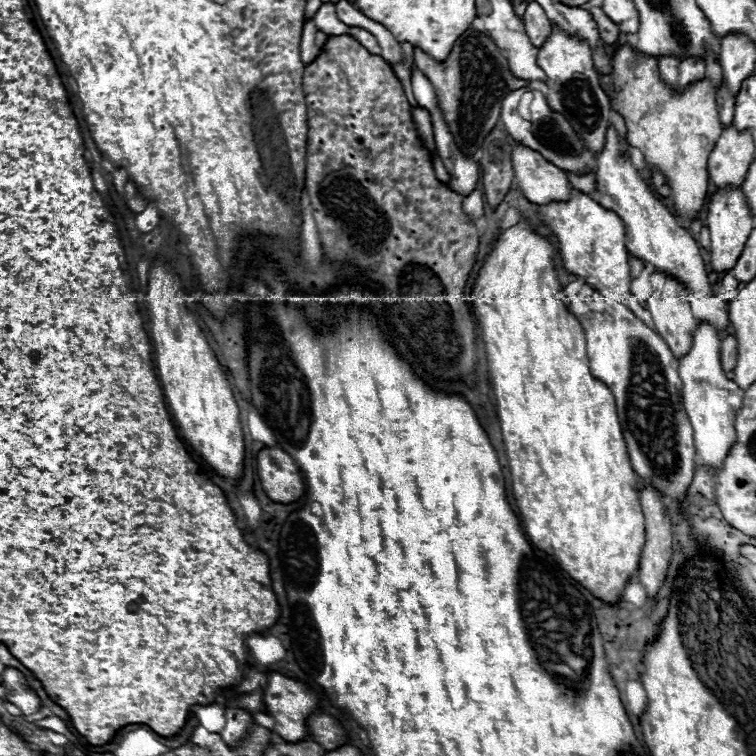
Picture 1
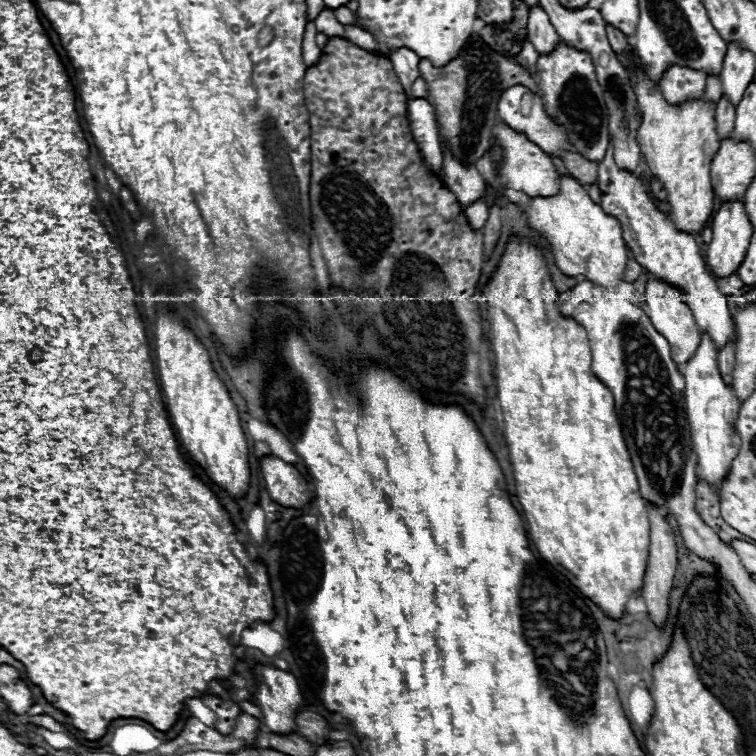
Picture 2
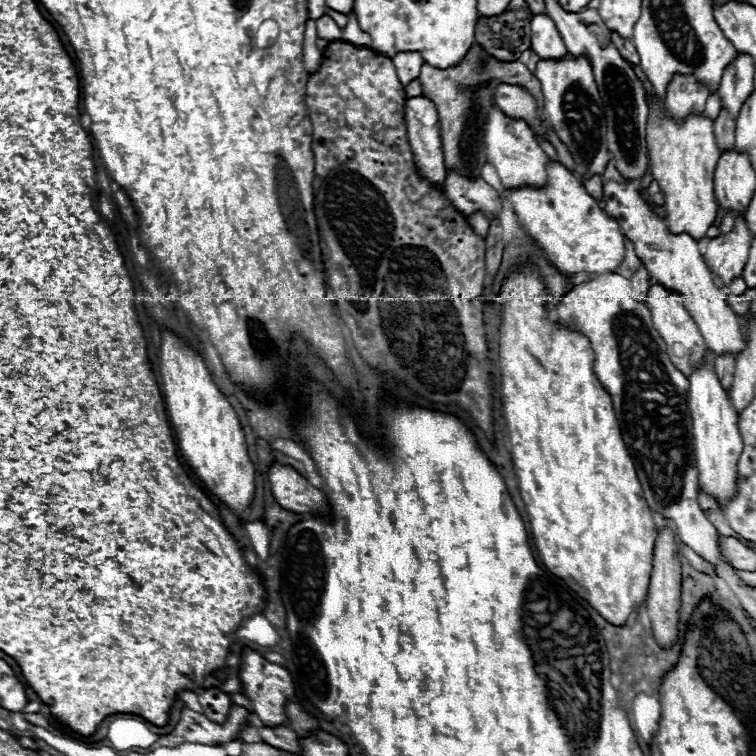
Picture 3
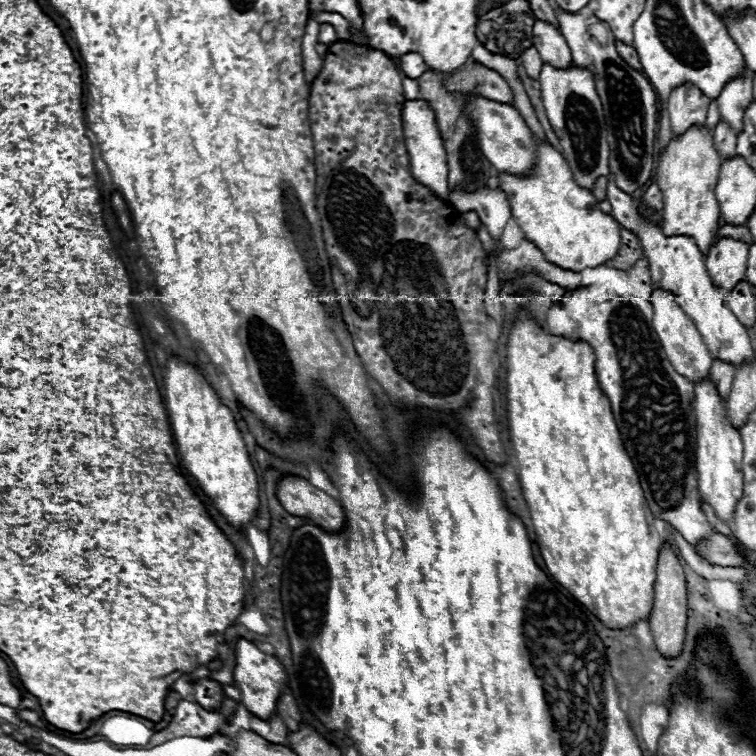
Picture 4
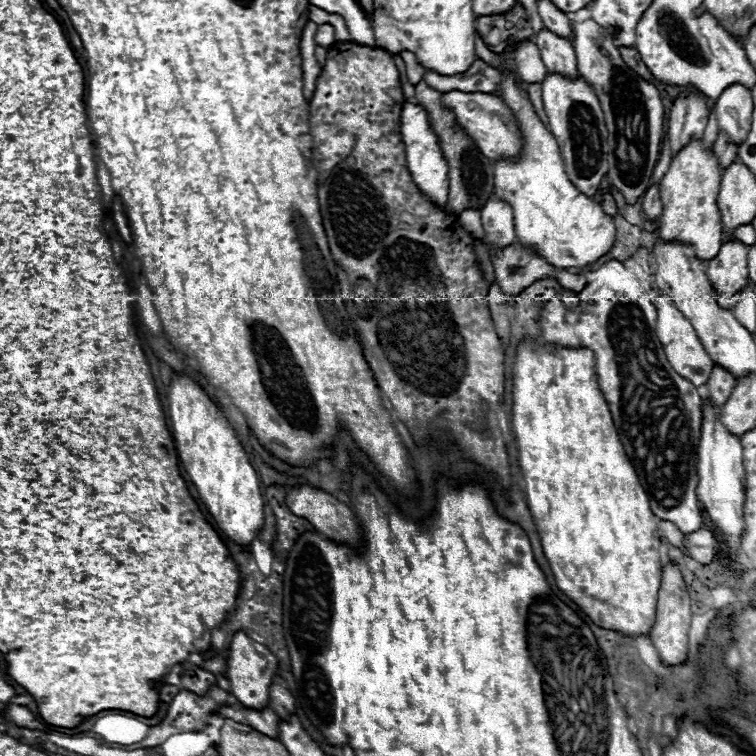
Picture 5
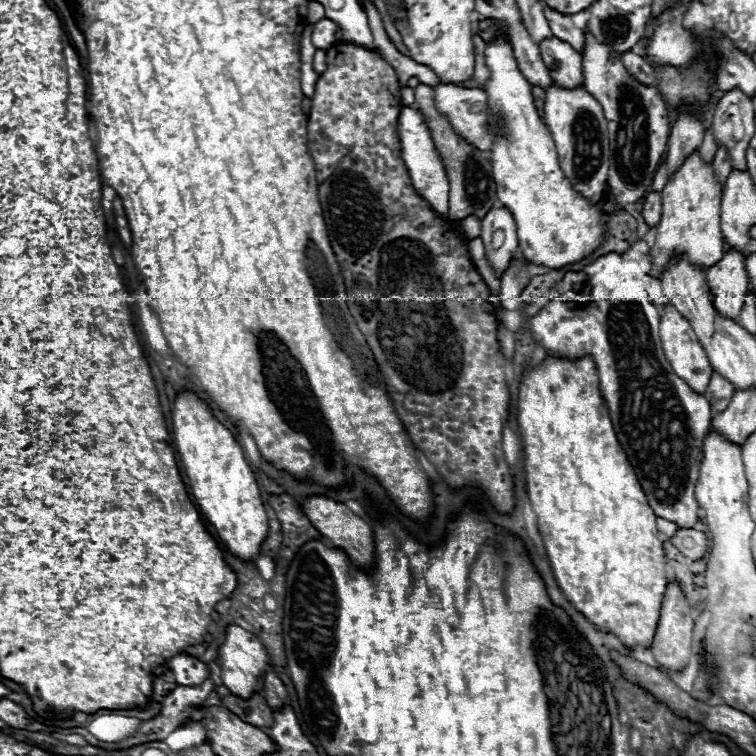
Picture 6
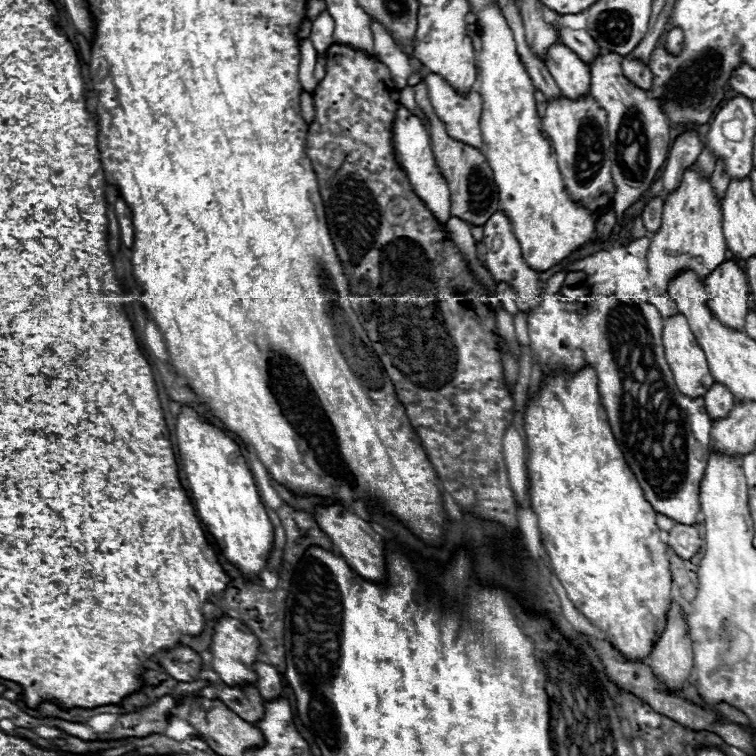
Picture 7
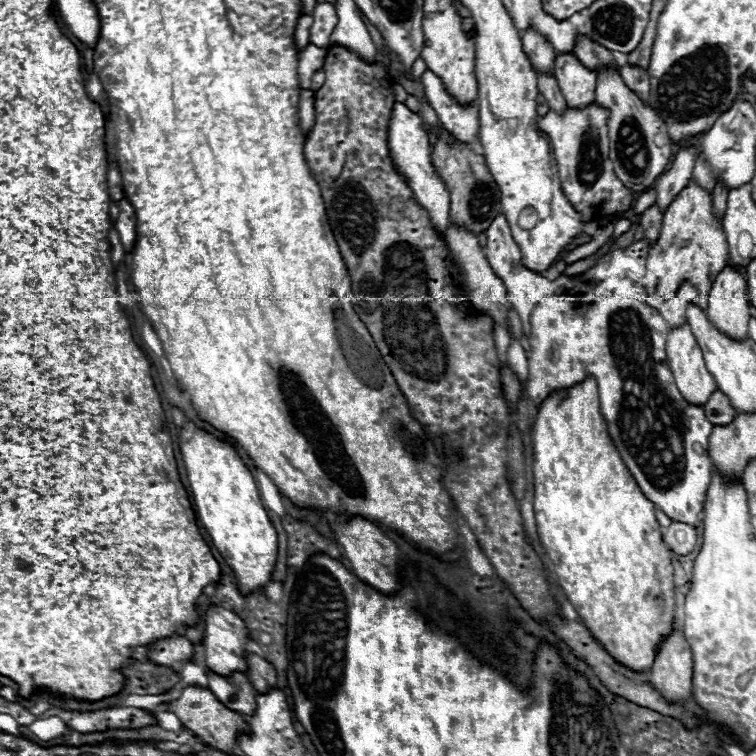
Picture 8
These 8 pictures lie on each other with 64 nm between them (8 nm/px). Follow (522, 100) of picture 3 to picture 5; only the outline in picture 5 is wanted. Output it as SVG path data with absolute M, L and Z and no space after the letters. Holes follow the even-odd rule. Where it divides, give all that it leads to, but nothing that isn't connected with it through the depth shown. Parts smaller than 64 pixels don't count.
M480 58L474 60L470 70L460 74L460 76L440 76L432 70L426 70L422 80L440 92L464 90L464 92L486 92L486 94L490 94L496 90L500 76L492 66L482 66L482 64L486 64L486 62Z

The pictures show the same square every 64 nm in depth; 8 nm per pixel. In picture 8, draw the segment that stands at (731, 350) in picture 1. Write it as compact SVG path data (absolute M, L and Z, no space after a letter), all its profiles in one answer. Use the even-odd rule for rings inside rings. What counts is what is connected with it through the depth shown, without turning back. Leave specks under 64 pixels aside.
M716 390L716 392L712 394L712 398L706 402L704 412L706 412L706 418L708 418L714 426L726 426L726 424L730 424L730 422L734 420L734 416L736 416L736 412L734 412L734 408L730 406L728 398L726 398L720 390Z

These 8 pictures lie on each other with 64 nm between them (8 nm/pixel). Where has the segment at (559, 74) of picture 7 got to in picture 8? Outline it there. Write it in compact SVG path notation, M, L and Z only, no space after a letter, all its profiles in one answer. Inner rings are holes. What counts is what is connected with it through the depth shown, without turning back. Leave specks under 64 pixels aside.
M558 54L554 78L570 108L584 108L596 100L596 72L582 66L574 54Z

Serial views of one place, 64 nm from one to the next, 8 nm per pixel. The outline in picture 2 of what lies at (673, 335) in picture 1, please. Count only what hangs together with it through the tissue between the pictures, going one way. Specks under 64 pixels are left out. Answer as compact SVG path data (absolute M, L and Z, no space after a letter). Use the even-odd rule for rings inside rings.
M652 278L648 282L648 288L646 288L646 294L644 294L644 300L646 300L646 306L648 306L648 316L652 320L652 324L656 326L656 330L668 340L670 344L670 350L672 350L672 360L676 362L678 368L686 366L688 360L696 354L698 346L700 346L700 328L692 316L692 312L688 310L688 306L684 304L680 292L676 288L670 288L666 282L660 282L656 278Z

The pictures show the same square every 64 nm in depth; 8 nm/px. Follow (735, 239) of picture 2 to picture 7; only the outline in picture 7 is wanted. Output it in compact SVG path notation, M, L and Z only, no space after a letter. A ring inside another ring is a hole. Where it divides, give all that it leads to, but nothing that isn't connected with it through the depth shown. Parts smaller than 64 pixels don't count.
M726 260L706 280L710 312L728 328L744 330L750 306L746 272L738 262Z

